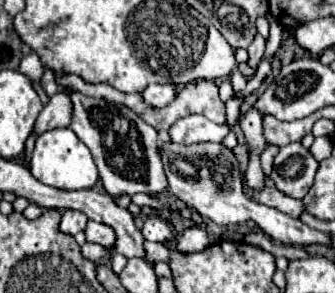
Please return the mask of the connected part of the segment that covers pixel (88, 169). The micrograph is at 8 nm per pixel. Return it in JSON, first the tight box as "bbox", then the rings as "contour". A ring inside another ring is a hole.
{"bbox":[29,128,99,190],"contour":[[[55,128],[37,138],[35,150],[33,150],[33,156],[29,162],[29,170],[39,182],[59,188],[59,190],[93,188],[95,182],[99,180],[99,170],[93,162],[89,148],[69,128]]]}

